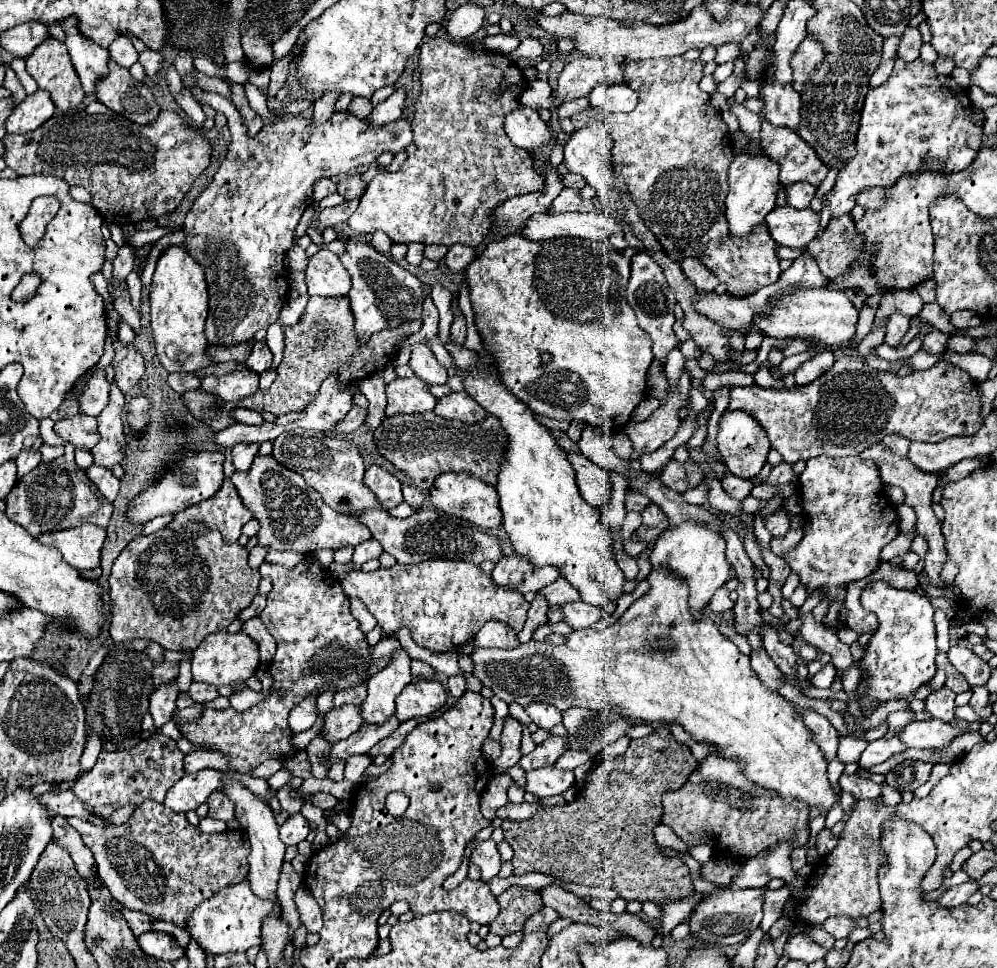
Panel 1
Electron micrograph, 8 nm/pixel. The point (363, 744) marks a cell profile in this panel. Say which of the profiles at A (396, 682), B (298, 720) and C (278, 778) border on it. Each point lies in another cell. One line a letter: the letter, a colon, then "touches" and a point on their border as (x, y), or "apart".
A: touches (380, 722)
B: apart
C: apart

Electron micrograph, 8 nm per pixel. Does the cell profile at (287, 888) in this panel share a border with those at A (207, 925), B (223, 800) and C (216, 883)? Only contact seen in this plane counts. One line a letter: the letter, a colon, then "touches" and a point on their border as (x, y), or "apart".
A: touches (280, 906)
B: apart
C: apart

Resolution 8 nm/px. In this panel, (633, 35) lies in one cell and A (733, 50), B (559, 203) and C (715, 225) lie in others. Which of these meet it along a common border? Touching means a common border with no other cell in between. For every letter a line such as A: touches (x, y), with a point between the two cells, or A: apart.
A: touches (728, 42)
B: apart
C: touches (658, 58)

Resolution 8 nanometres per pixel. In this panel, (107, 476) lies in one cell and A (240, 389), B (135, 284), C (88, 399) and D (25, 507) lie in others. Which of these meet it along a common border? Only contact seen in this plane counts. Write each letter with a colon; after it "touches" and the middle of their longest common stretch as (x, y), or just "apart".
A: apart
B: apart
C: apart
D: touches (97, 488)

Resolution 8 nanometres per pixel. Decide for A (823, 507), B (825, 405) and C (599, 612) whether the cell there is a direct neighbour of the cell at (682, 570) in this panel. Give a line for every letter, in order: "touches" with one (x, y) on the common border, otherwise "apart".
A: apart
B: apart
C: apart

